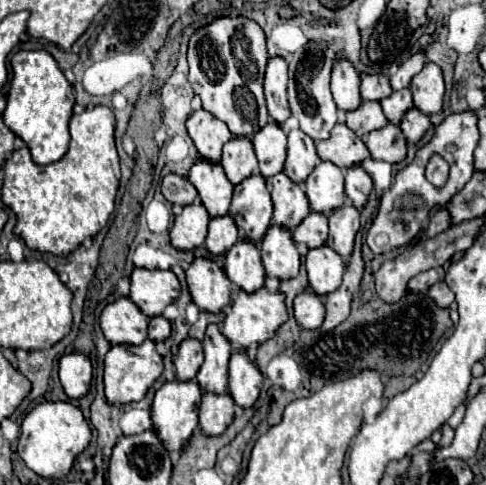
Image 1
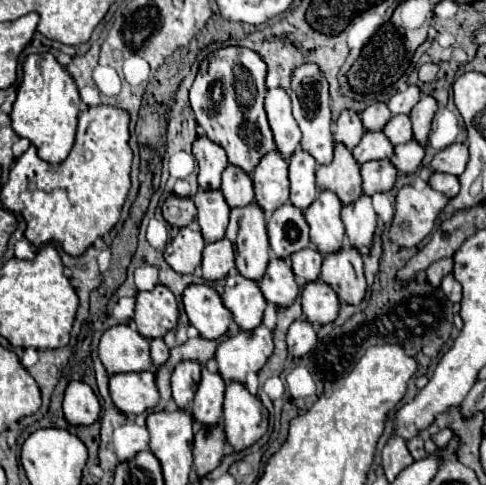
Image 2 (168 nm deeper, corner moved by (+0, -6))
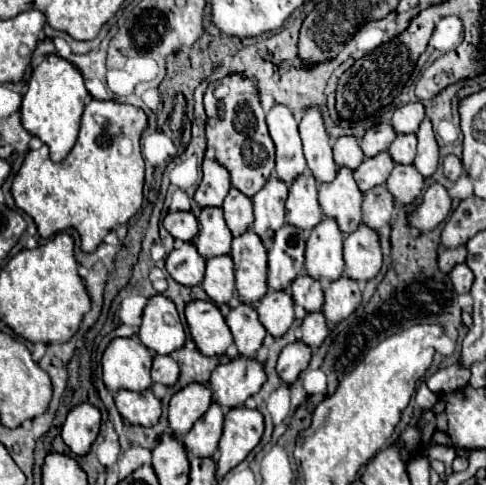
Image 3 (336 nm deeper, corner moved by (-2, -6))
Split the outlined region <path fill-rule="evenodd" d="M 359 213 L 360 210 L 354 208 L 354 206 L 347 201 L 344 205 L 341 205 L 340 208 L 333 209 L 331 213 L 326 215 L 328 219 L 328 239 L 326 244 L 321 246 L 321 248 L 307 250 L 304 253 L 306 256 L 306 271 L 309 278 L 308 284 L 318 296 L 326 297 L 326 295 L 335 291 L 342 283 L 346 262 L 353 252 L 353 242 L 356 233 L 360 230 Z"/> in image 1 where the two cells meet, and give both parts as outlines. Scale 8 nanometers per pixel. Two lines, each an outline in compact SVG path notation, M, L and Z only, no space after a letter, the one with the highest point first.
M346 201L340 208L333 209L331 213L326 215L328 219L326 244L329 244L330 248L337 252L344 262L349 260L354 249L353 242L356 233L360 230L359 213L360 210Z
M329 244L307 250L304 254L310 288L318 296L326 297L341 285L346 262Z

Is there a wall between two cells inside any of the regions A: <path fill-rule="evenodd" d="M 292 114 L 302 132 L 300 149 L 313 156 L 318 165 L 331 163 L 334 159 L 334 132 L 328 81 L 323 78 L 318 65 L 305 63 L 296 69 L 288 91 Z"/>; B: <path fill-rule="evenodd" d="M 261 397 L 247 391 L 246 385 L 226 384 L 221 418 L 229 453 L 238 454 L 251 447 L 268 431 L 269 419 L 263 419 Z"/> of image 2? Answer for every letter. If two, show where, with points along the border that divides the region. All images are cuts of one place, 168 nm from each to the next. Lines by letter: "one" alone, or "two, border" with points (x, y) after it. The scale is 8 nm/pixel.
A: one
B: one

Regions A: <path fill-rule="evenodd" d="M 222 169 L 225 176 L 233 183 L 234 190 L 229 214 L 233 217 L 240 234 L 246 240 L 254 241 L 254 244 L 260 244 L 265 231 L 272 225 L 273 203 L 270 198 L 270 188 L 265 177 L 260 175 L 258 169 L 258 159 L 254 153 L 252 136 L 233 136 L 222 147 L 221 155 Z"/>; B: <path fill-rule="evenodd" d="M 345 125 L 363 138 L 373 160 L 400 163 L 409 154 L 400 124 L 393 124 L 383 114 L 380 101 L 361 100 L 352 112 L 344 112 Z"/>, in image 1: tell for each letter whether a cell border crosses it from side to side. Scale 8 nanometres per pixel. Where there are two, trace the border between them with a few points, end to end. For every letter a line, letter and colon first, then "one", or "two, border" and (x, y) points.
A: two, border (259, 172), (252, 173), (234, 186)
B: two, border (388, 121), (383, 126), (370, 131), (363, 138)

